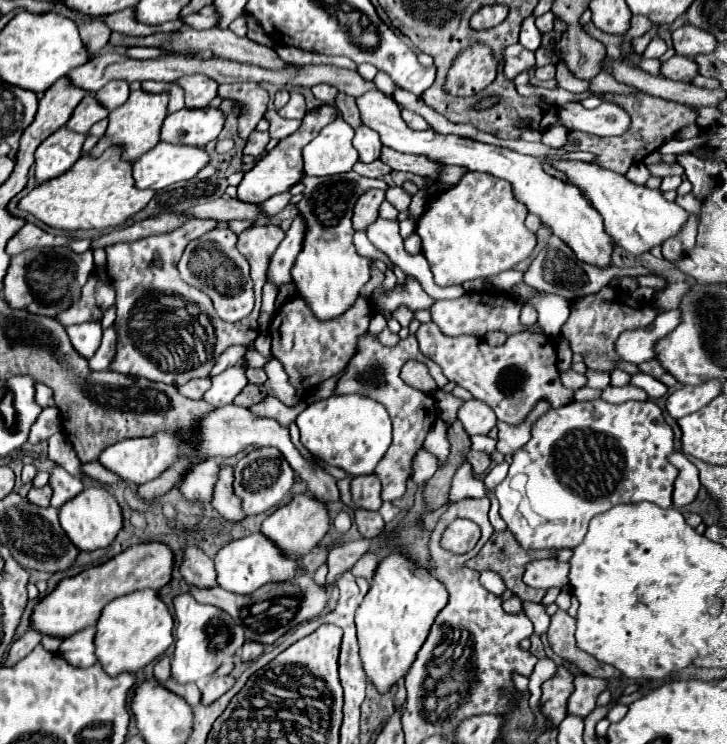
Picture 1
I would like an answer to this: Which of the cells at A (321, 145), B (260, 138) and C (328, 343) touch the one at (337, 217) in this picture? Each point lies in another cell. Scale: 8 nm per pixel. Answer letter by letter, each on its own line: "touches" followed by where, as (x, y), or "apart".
A: touches (327, 176)
B: apart
C: touches (328, 318)

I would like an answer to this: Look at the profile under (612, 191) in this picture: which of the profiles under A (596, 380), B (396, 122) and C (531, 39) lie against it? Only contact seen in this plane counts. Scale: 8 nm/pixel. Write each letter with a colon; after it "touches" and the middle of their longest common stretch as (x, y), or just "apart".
A: apart
B: touches (596, 211)
C: apart

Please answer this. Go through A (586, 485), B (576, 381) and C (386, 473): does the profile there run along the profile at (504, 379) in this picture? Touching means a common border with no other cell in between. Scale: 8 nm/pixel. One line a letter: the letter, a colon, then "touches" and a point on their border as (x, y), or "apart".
A: touches (561, 406)
B: touches (564, 385)
C: touches (431, 359)

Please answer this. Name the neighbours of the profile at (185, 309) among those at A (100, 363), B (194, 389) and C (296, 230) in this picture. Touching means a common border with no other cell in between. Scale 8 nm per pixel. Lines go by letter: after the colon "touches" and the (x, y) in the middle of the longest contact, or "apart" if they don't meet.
A: touches (114, 346)
B: touches (193, 379)
C: touches (271, 256)

